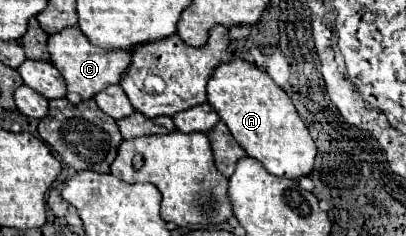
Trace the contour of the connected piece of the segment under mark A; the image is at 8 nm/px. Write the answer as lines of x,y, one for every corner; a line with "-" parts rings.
236,57
214,71
208,85
208,103
228,125
230,133
242,145
246,155
258,159
266,171
294,181
312,173
316,145
292,99
270,79
268,73
260,71
246,59

